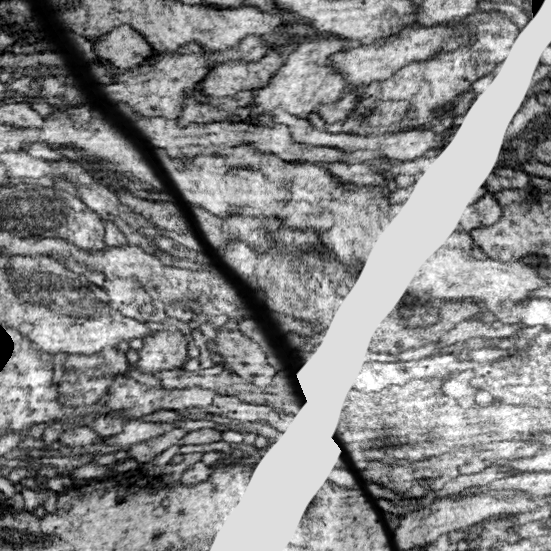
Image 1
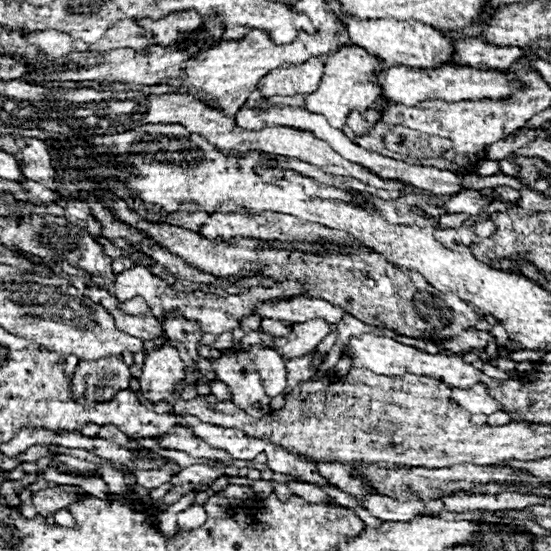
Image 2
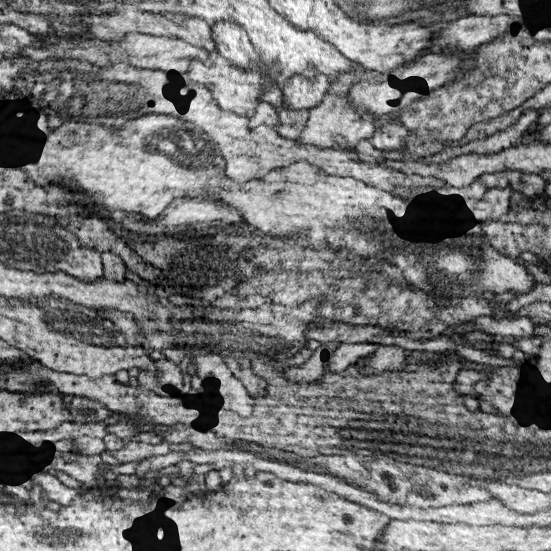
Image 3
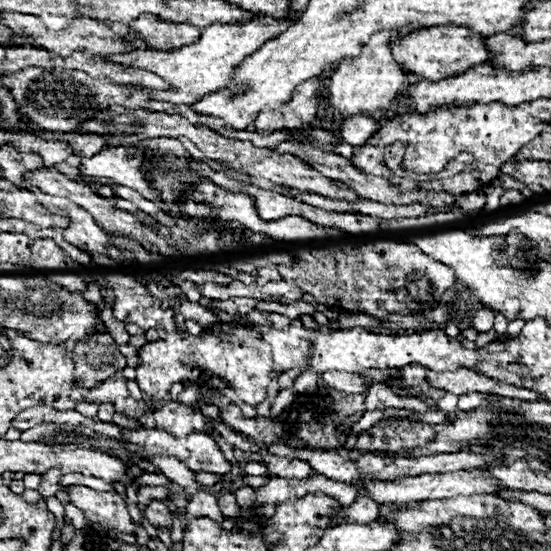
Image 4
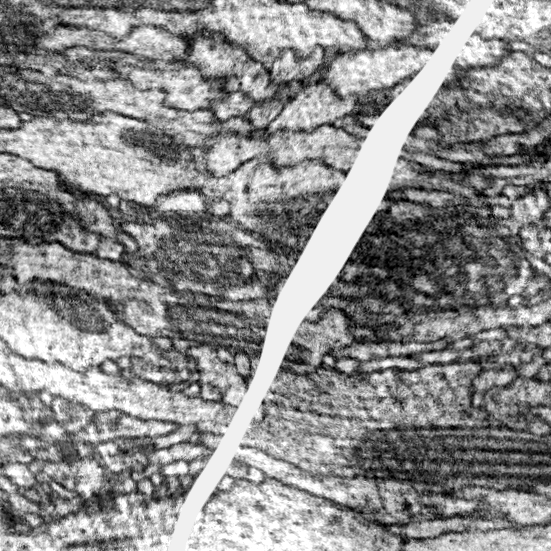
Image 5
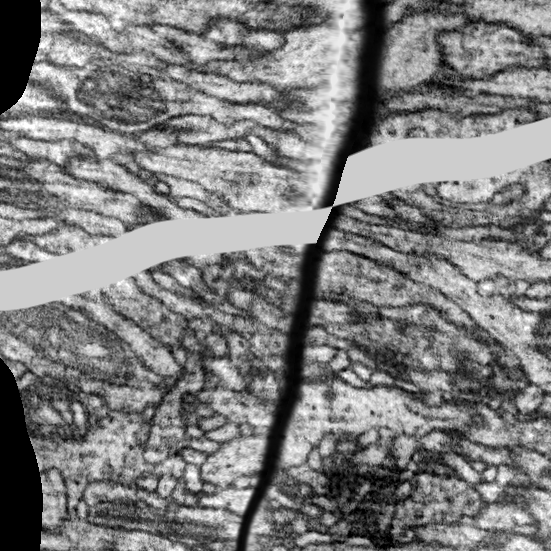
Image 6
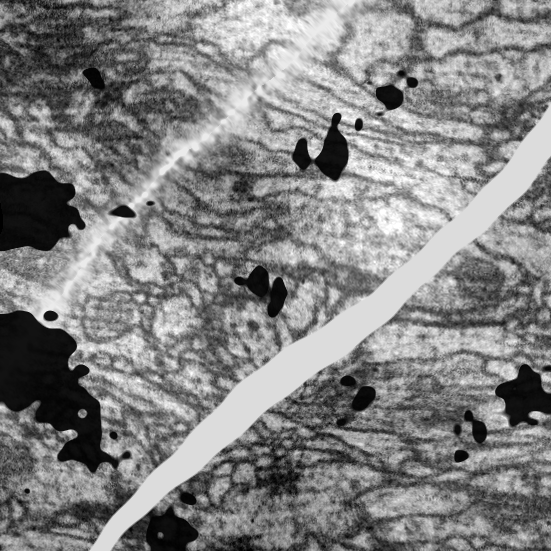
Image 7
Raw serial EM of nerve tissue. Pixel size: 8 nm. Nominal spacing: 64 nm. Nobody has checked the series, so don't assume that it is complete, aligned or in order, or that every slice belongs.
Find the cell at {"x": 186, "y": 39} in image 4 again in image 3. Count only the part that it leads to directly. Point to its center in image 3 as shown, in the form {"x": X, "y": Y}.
{"x": 233, "y": 44}

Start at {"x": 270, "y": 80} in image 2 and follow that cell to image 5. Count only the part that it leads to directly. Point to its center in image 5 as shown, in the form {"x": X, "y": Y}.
{"x": 288, "y": 67}

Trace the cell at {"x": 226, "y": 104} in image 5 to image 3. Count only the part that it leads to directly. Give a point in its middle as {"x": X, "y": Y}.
{"x": 265, "y": 115}

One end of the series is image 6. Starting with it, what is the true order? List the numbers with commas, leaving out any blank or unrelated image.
6, 4, 7, 2, 1, 3, 5

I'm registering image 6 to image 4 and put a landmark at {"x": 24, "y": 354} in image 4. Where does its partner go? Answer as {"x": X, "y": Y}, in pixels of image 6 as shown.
{"x": 97, "y": 424}

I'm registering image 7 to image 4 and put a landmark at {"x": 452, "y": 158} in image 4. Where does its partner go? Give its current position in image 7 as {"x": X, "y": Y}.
{"x": 470, "y": 98}

